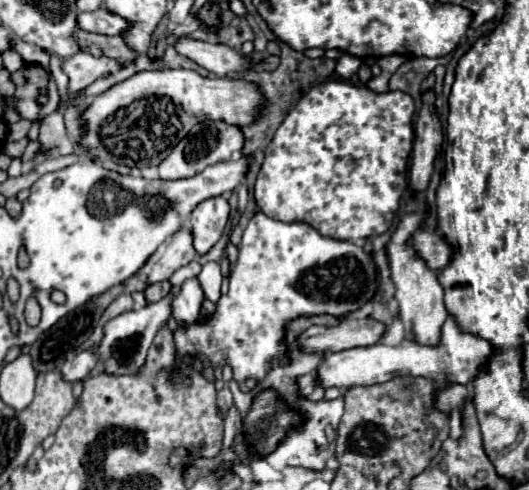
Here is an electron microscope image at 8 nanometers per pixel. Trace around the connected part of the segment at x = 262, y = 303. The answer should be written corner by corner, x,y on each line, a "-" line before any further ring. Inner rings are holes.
258,211
244,229
230,289
216,303
216,311
204,321
176,327
174,343
180,365
168,371
168,381
182,379
188,385
192,377
184,373
186,369
204,373
206,365
212,369
230,365
240,389
250,393
276,361
290,363
284,343
290,321
314,315
346,317
372,301
376,291
378,269
372,253
362,245
330,239
308,223
282,223
-
184,359
190,359
190,365
184,365

